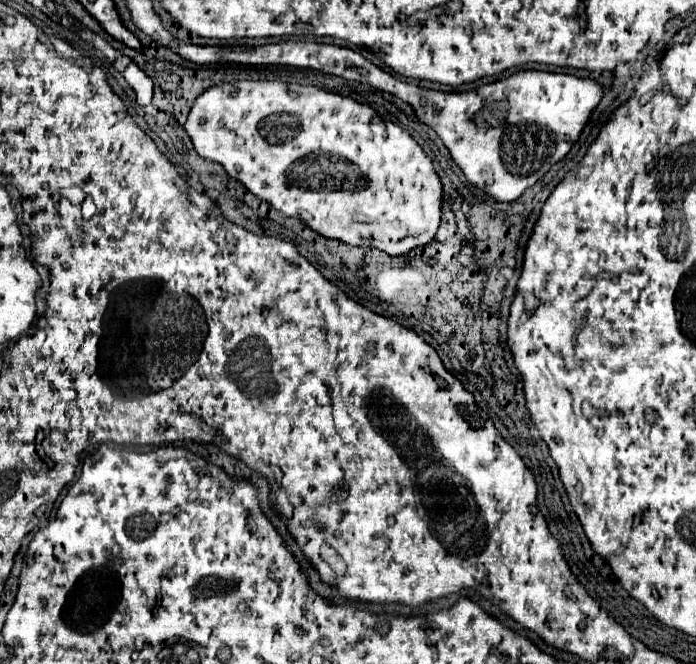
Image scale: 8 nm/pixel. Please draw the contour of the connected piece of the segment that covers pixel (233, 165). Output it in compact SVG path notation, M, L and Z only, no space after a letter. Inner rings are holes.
M248 79L230 81L230 83L214 85L214 87L210 87L198 95L198 99L194 101L194 105L188 113L188 121L186 121L184 129L186 129L188 137L192 139L192 145L198 151L198 155L202 155L204 159L220 163L230 177L234 177L236 181L246 185L248 191L254 193L258 199L270 203L274 209L278 209L286 217L302 219L304 225L308 225L310 229L318 231L320 235L324 235L328 239L338 239L338 241L344 241L348 245L376 247L380 251L386 251L388 255L404 255L410 249L414 249L418 245L426 245L428 241L432 241L436 231L438 231L442 185L440 185L440 179L438 179L430 159L426 157L426 153L420 149L420 145L404 129L400 129L398 125L394 125L390 121L380 119L372 107L362 105L350 97L342 97L338 93L328 93L328 91L312 87L312 85L288 87L282 81L268 81L268 79L264 79L264 81L248 81Z

